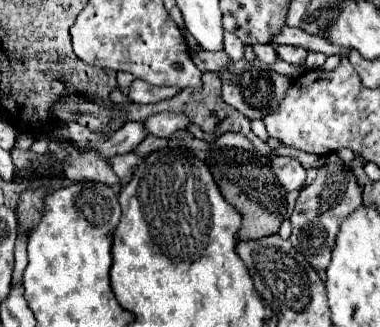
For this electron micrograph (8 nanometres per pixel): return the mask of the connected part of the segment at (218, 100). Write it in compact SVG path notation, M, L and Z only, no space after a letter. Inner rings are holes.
M202 73L202 77L204 77L204 89L196 89L196 91L194 89L184 89L178 97L170 99L164 105L166 107L170 105L172 111L180 111L180 113L192 115L192 123L200 125L202 131L206 131L206 133L212 133L212 135L222 135L226 131L242 133L242 135L246 135L254 143L254 147L256 147L258 153L270 155L272 149L250 131L250 121L244 115L240 115L240 111L236 111L234 107L228 107L228 103L222 101L222 97L220 97L220 75L218 73Z

